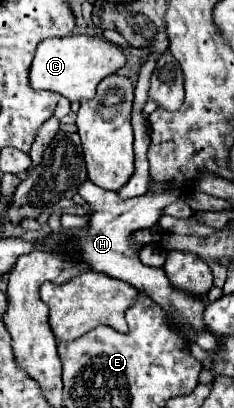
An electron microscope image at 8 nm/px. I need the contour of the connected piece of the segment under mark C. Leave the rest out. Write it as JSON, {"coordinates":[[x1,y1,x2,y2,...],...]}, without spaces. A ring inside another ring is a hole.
{"coordinates":[[64,36,50,38,38,44,32,66,30,66,30,86,36,90,52,90,66,96,70,102,88,100,96,94,96,86,102,78,118,72,126,64,126,56,120,46,110,44,96,36]]}

